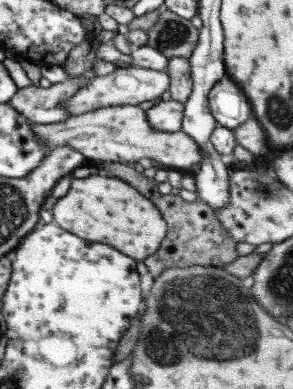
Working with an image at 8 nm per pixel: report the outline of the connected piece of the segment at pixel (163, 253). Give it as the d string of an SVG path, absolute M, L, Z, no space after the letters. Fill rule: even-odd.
M100 161L97 166L106 170L108 175L129 184L139 194L143 194L157 208L159 215L166 222L165 236L160 248L156 250L155 254L146 256L143 260L143 264L153 278L167 267L167 264L185 260L185 255L189 260L193 260L193 255L197 255L201 263L213 262L220 266L229 264L238 257L237 252L235 252L236 244L231 240L230 233L221 226L212 209L199 198L196 198L194 202L183 202L178 195L167 194L163 196L163 194L159 194L153 179L148 180L143 176L143 173L136 172L130 164Z

